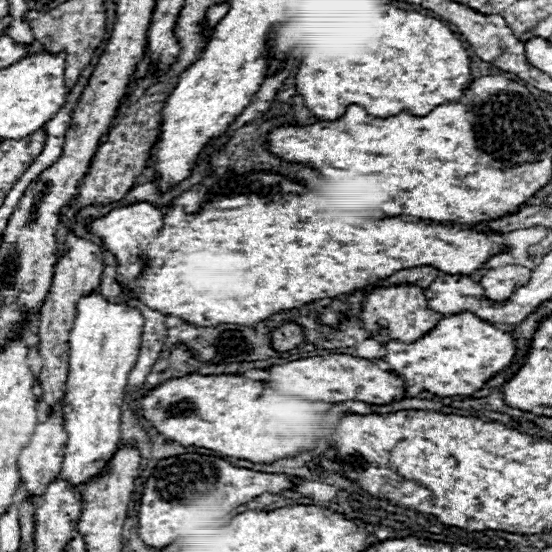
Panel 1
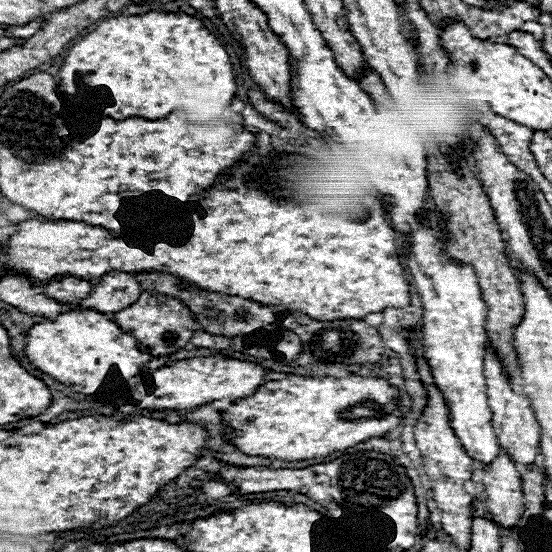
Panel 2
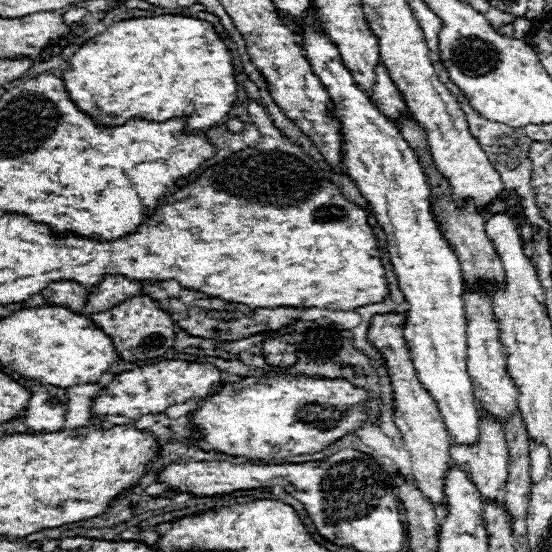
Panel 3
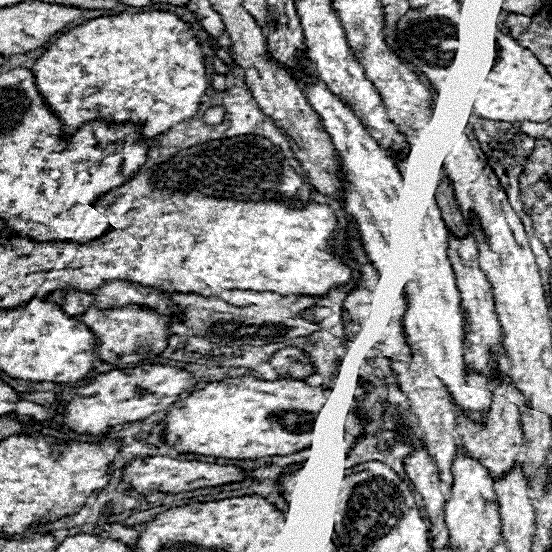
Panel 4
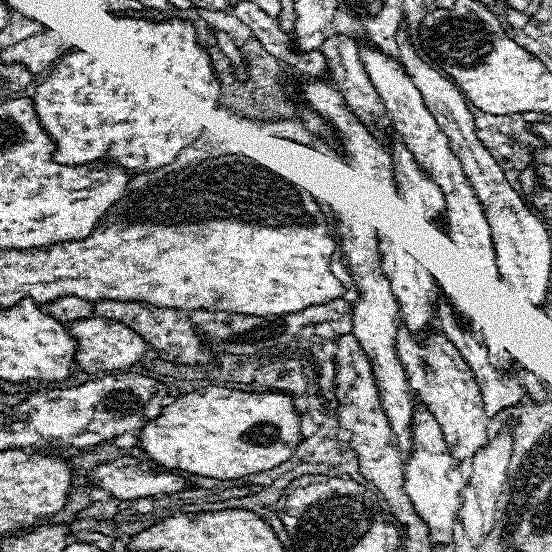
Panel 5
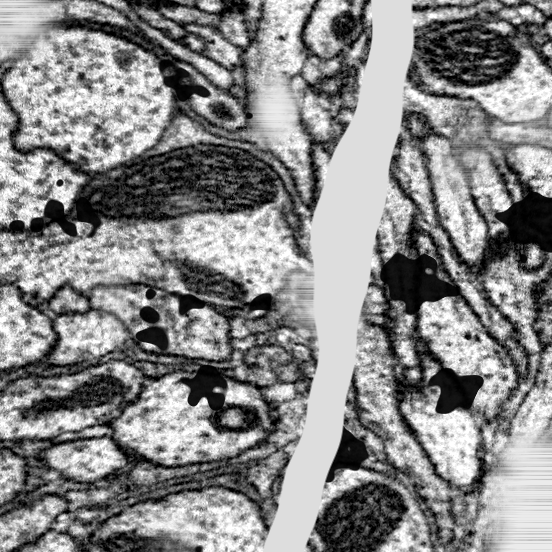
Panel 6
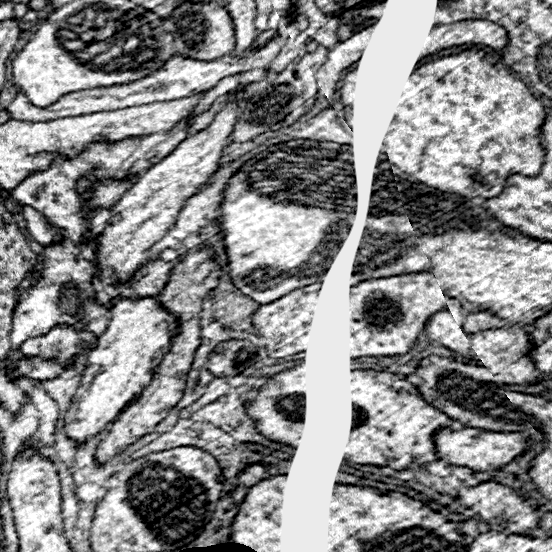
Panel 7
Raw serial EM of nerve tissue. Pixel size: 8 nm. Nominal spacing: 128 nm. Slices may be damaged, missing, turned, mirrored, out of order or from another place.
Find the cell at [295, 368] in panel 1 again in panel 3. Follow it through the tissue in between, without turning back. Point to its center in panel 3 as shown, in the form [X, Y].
[150, 390]

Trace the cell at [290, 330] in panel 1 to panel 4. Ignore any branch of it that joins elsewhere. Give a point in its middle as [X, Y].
[290, 363]

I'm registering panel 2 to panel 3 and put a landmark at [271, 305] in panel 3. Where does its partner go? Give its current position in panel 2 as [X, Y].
[283, 304]

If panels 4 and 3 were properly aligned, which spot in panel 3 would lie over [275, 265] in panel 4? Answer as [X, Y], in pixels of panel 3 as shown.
[299, 274]

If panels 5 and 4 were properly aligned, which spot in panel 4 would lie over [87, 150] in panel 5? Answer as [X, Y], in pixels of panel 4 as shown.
[74, 130]

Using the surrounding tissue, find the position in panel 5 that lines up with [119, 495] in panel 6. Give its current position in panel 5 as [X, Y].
[134, 510]

